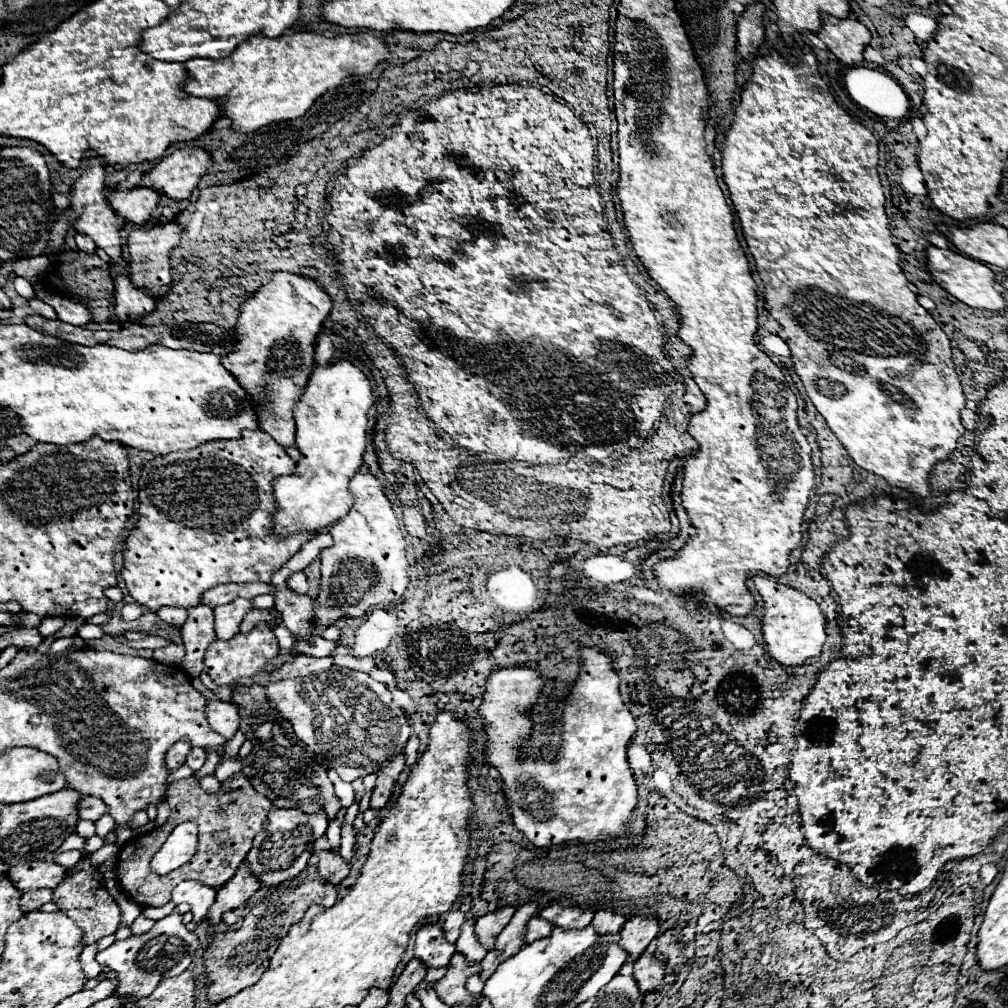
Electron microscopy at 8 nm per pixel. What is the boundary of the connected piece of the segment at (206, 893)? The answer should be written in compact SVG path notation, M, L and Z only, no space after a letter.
M183 881L175 887L171 901L189 903L191 913L193 913L193 921L201 923L207 917L209 907L215 901L215 895L217 895L217 889L213 889L209 885L201 885L199 881Z

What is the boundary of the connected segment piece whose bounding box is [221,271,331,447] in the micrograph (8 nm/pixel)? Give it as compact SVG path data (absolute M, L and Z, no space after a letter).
M279 271L271 279L271 283L263 285L253 297L249 297L241 305L241 315L235 327L235 349L225 357L221 357L223 367L239 381L239 385L251 399L253 409L257 413L259 429L269 433L281 447L291 447L295 443L293 405L303 395L303 389L313 373L315 339L329 313L331 313L331 299L321 287L317 287L315 281L305 279L301 275Z

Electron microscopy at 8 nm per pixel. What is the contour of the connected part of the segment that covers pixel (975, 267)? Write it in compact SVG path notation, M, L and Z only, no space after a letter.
M931 245L927 249L927 267L935 283L939 283L947 293L957 297L965 305L975 307L975 309L985 309L985 311L999 311L1005 307L1001 293L995 289L995 273L985 263L969 259L951 249L939 249Z

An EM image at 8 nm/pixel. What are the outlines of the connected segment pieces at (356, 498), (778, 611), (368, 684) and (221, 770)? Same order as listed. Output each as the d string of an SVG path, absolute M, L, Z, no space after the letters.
M357 473L349 491L353 493L353 507L349 513L331 527L333 545L321 551L321 589L317 599L313 599L313 625L317 629L325 629L339 621L341 617L361 617L369 607L381 603L395 603L409 585L409 561L405 557L405 533L391 509L389 499L383 493L381 481L371 473Z
M755 575L753 583L763 597L763 619L761 631L765 637L767 653L781 665L803 665L809 657L821 655L821 645L825 643L825 617L819 605L805 593L781 585L765 575Z
M295 655L291 661L283 663L275 673L271 673L269 683L265 685L265 695L277 707L277 711L293 725L295 735L311 751L315 751L315 755L325 759L327 767L335 769L339 777L347 783L387 767L395 759L395 755L403 751L411 735L407 715L393 703L391 691L383 683L371 679L367 673L353 669L345 671L337 667L333 657Z
M225 759L225 761L219 761L219 763L217 763L215 777L217 777L219 781L225 781L225 779L229 779L231 775L241 773L241 771L243 771L243 763L239 763L239 759Z

